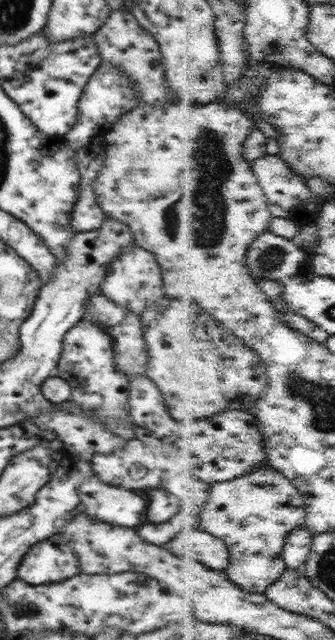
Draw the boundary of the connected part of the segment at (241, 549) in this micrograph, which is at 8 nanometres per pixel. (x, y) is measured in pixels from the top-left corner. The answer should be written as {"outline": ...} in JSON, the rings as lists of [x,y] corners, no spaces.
{"outline":[[[267,464],[255,468],[243,477],[210,485],[208,502],[201,514],[201,527],[209,530],[209,533],[217,534],[217,537],[225,538],[229,546],[232,564],[226,572],[230,579],[247,591],[266,594],[290,568],[283,556],[285,546],[293,530],[306,527],[308,509],[300,486],[281,473],[276,466]]]}

